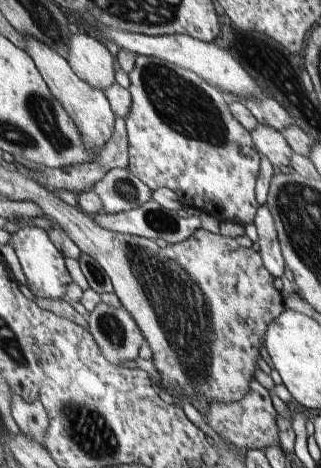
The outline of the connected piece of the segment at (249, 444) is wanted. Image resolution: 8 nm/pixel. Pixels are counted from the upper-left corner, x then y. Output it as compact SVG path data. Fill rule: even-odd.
M254 380L251 382L250 390L247 392L247 395L244 396L242 400L233 402L232 404L225 405L224 403L211 403L210 405L203 406L206 412L206 416L203 416L205 422L217 431L221 436L225 437L226 440L232 442L237 448L245 447L246 449L265 449L270 445L278 445L278 430L276 426L276 417L277 413L272 405L270 398L270 391L260 385L258 381Z

